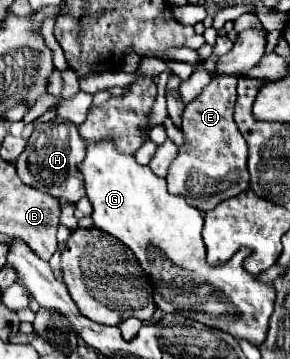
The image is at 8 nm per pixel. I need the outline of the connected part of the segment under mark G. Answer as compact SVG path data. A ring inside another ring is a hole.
M114 138L86 142L86 158L78 170L84 176L86 194L94 206L94 226L112 234L134 250L140 266L154 282L156 306L162 308L164 296L162 284L158 284L162 280L162 262L170 262L172 266L180 266L188 272L202 272L208 266L206 248L200 240L200 224L204 220L202 212L186 204L184 196L170 194L166 190L166 180L156 176L148 166L140 166L132 154L122 154L116 148Z

